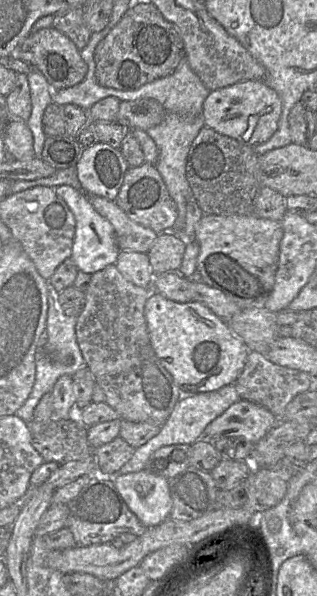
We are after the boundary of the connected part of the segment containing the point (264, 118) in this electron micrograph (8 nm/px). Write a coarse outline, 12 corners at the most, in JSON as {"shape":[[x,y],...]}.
{"shape":[[264,81],[210,91],[205,127],[255,147],[282,101]]}

